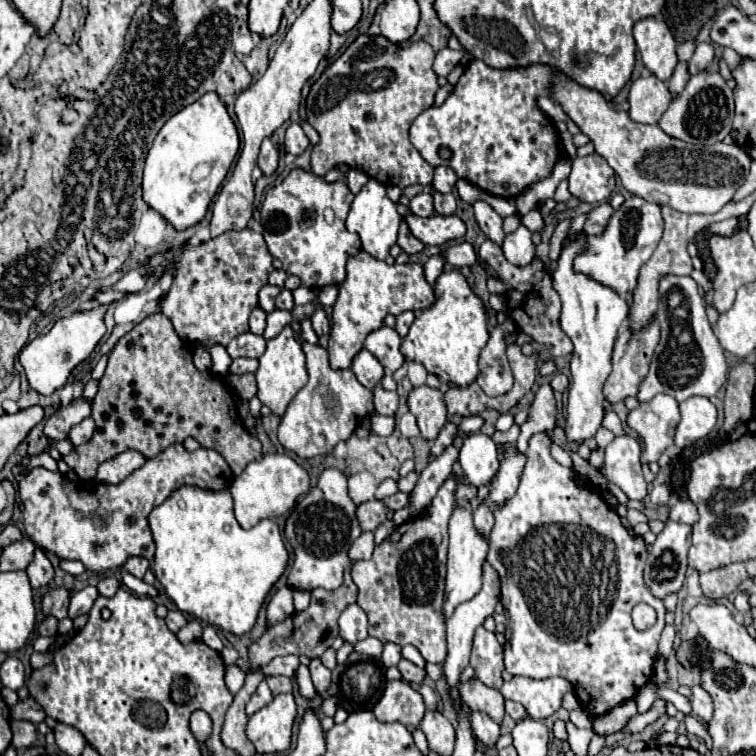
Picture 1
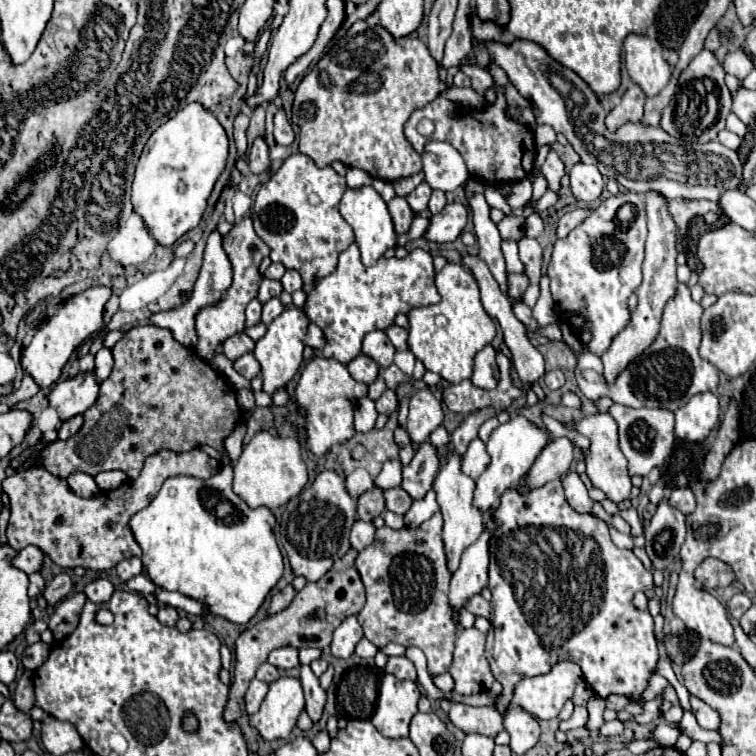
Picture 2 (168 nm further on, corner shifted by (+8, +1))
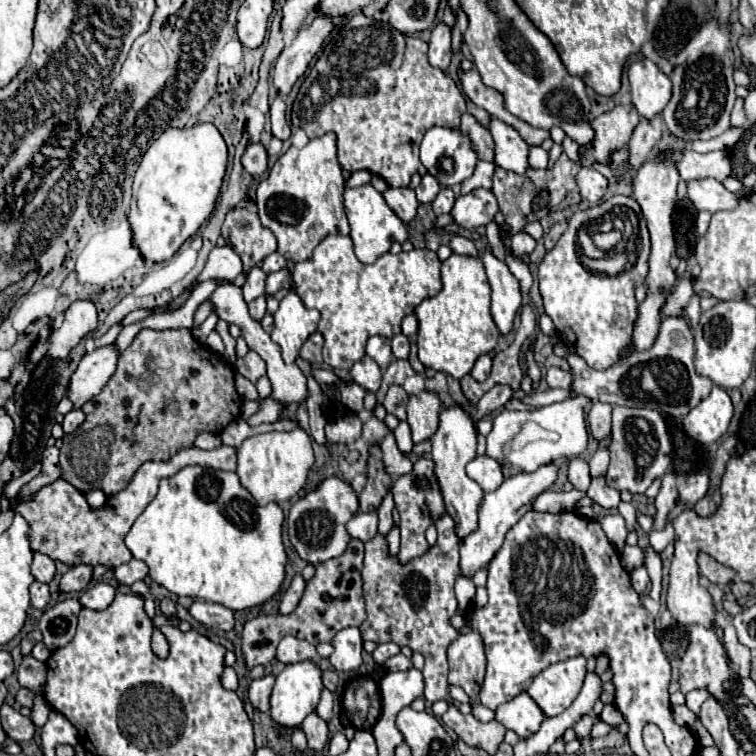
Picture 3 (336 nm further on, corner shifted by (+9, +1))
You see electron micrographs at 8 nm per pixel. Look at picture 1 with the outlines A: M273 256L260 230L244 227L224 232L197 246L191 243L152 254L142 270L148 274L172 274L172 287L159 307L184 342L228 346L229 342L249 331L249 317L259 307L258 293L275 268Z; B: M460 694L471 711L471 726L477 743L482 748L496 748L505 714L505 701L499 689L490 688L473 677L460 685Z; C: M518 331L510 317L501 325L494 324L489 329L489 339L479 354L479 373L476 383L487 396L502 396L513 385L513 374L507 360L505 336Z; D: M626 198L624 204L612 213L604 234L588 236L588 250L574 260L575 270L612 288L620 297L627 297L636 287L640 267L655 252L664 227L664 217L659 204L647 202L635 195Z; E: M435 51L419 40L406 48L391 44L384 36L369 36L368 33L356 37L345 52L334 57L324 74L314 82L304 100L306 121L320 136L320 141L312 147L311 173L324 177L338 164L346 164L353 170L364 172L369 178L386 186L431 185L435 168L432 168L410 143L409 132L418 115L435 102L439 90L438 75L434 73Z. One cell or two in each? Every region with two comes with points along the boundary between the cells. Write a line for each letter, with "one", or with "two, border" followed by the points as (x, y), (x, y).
A: one
B: two, border (471, 711), (483, 711), (500, 724)
C: one
D: one
E: one

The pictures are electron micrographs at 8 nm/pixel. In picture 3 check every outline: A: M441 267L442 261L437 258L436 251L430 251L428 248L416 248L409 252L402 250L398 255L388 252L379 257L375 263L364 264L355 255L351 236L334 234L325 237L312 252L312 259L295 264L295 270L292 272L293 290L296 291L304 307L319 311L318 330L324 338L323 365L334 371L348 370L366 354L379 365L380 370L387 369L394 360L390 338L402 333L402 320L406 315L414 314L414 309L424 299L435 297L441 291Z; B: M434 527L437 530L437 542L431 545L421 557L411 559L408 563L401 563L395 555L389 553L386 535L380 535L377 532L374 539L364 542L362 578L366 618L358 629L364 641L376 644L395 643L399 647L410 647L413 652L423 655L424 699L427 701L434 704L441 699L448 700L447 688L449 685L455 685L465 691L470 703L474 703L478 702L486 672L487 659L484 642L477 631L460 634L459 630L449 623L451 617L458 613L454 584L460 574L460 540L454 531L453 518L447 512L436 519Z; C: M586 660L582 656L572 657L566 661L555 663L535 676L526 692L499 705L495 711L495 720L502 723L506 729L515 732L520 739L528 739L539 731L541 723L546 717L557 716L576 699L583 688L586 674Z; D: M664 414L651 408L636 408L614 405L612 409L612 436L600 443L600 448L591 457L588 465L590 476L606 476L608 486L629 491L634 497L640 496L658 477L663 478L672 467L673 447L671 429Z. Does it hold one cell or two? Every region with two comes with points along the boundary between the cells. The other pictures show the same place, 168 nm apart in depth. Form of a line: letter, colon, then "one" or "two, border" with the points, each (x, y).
A: two, border (389, 338), (380, 334), (374, 334), (365, 343), (366, 353)
B: two, border (460, 634), (448, 645), (446, 650), (447, 681), (450, 684)
C: two, border (526, 691), (528, 696), (545, 715)
D: two, border (609, 439), (609, 461), (605, 474)

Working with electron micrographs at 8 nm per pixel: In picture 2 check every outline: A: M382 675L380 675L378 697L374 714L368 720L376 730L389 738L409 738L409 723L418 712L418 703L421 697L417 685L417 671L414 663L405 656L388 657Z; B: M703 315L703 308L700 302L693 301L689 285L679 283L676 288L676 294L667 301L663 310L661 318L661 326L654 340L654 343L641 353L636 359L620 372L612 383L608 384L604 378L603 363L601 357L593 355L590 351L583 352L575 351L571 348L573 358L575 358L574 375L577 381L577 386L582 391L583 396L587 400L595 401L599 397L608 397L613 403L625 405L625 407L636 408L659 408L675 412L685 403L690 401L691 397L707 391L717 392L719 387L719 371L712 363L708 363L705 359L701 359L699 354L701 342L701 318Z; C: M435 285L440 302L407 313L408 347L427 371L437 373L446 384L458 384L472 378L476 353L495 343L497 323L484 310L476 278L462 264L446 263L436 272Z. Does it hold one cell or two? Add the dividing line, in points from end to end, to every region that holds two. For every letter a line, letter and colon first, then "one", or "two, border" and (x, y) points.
A: two, border (382, 673), (390, 673), (398, 678), (416, 681)
B: one
C: one

